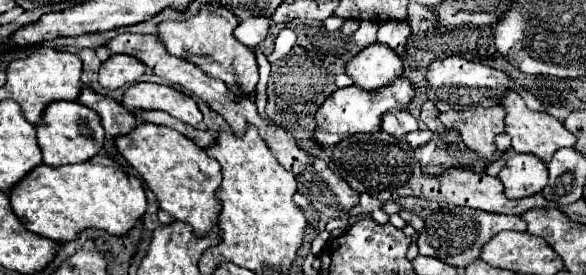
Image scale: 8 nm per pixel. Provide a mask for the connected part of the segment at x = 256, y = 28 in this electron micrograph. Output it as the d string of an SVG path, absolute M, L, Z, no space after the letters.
M250 17L250 19L240 21L240 25L234 29L234 35L242 45L254 49L264 41L268 33L268 25L270 21L266 17Z

